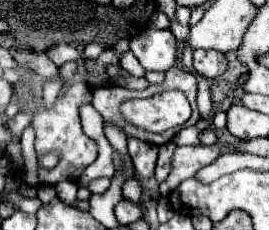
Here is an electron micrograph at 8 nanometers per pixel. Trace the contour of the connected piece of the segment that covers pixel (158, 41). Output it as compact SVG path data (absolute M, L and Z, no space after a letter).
M146 28L130 40L130 50L146 70L166 72L176 58L176 38L170 30Z

